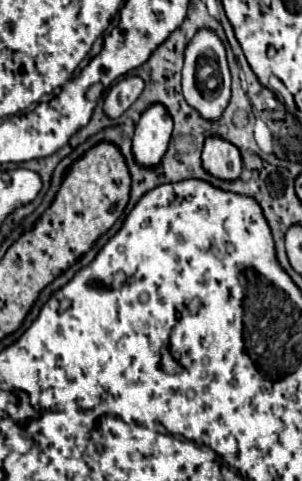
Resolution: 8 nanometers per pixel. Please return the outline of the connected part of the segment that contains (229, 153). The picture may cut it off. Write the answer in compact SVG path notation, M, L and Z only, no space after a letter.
M217 137L207 139L201 159L203 159L203 169L217 179L235 181L241 177L241 171L243 171L241 155L237 147L231 145L229 141L223 141Z

